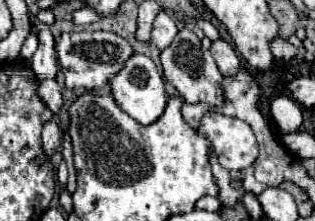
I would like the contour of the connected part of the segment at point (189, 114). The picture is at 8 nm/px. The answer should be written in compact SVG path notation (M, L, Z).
M204 103L183 105L183 119L191 125L193 129L198 129L201 125L201 119L205 113L210 111L210 107Z

